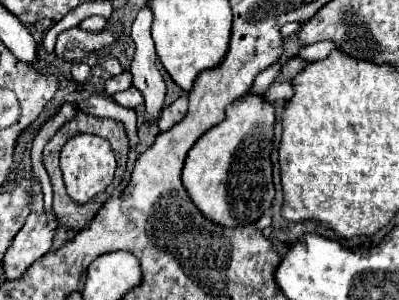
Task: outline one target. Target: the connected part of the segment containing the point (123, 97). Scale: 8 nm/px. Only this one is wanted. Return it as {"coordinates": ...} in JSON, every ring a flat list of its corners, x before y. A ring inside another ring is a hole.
{"coordinates":[[131,86,131,88,125,90,125,92,117,92,117,94,113,96,113,100,115,100,117,104,127,106,127,108,135,108,137,104,141,104,141,98,143,98,143,96,139,96,139,92,137,92,135,86],[133,104,135,104,135,106,133,106]]}

